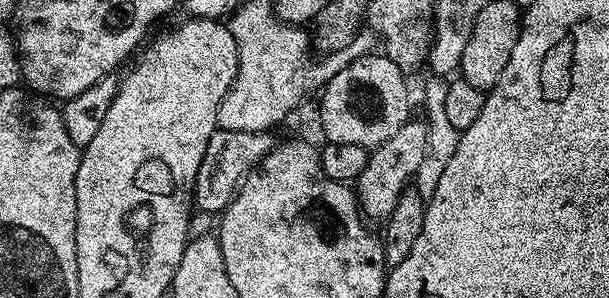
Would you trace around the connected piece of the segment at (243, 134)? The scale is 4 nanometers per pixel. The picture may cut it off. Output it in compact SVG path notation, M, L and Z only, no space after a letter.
M216 130L210 137L206 149L202 151L202 165L198 165L198 177L194 188L195 206L204 213L223 213L248 172L255 169L272 152L272 137L266 131Z

